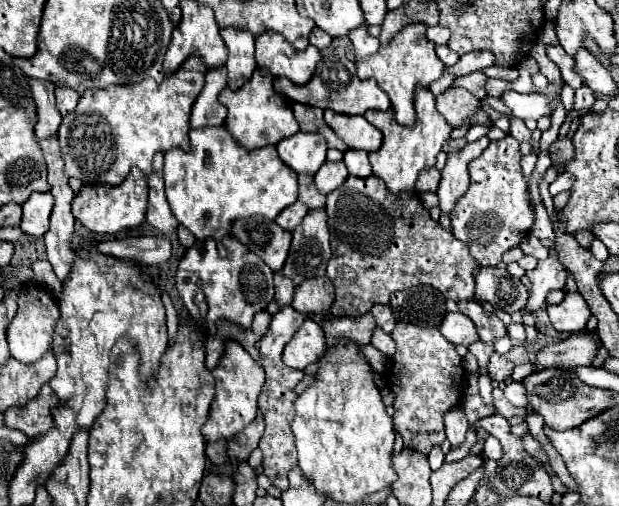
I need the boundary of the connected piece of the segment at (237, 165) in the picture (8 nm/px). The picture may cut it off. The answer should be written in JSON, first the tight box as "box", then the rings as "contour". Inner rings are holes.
{"box":[165,127,297,243],"contour":[[[205,127],[191,129],[191,151],[183,153],[181,149],[173,149],[165,153],[165,193],[171,205],[175,219],[187,227],[199,241],[215,239],[221,243],[225,235],[231,235],[231,225],[237,219],[247,217],[265,217],[275,219],[285,207],[297,201],[297,173],[293,173],[277,155],[275,147],[265,147],[257,151],[241,149],[225,127]]]}

